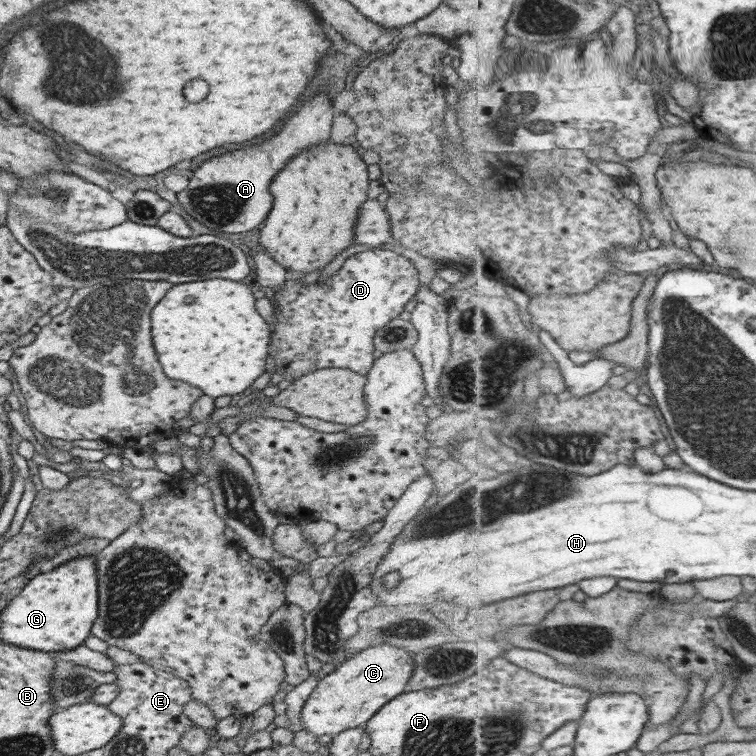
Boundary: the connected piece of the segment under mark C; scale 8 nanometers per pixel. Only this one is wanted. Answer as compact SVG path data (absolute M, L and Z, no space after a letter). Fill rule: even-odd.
M390 644L370 646L350 655L331 673L319 679L305 699L298 716L302 730L317 737L325 734L333 736L366 724L385 702L405 692L413 668L413 655L413 652Z

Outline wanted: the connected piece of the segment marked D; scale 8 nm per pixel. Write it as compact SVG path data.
M377 247L349 256L323 284L318 281L301 284L299 280L303 273L286 270L285 284L271 296L271 302L267 302L273 306L275 318L269 344L269 360L273 362L271 365L275 373L281 374L285 380L294 380L315 370L335 368L365 376L374 362L370 356L374 350L373 335L386 322L397 318L405 304L414 298L420 287L418 275L418 270L409 260L391 250Z

